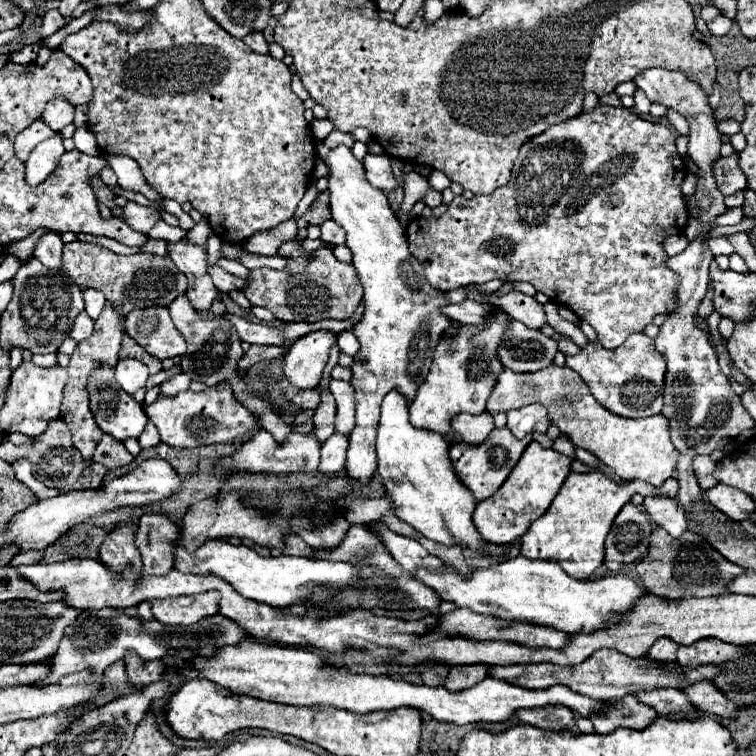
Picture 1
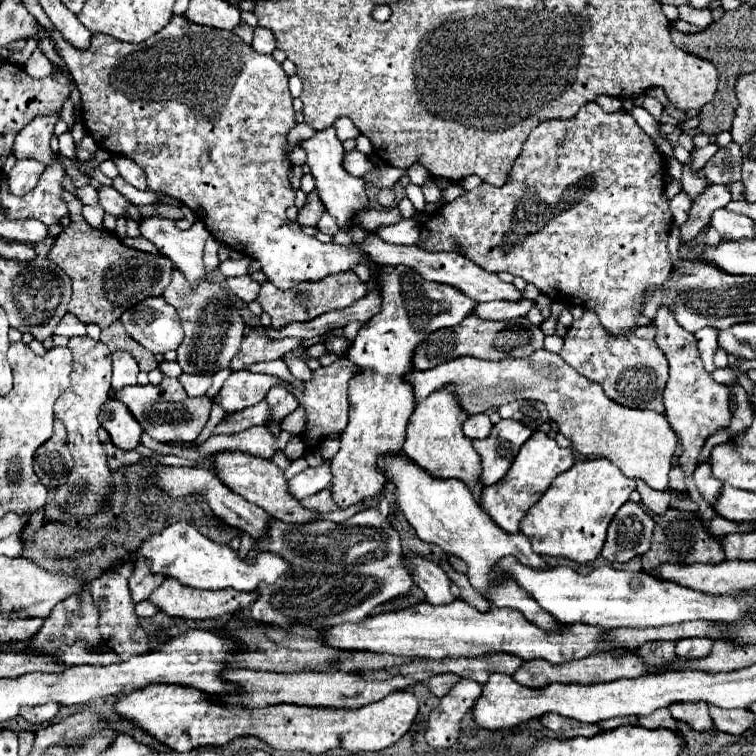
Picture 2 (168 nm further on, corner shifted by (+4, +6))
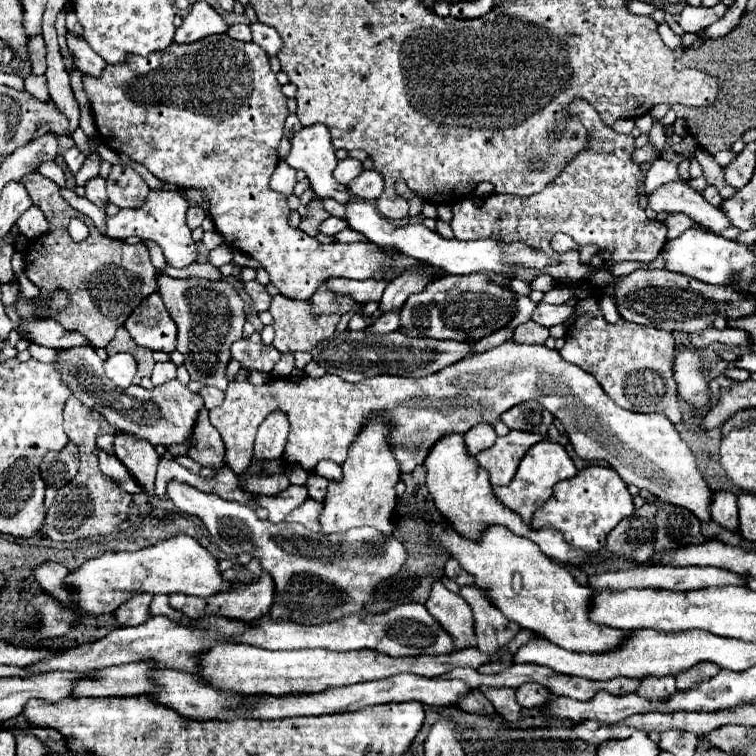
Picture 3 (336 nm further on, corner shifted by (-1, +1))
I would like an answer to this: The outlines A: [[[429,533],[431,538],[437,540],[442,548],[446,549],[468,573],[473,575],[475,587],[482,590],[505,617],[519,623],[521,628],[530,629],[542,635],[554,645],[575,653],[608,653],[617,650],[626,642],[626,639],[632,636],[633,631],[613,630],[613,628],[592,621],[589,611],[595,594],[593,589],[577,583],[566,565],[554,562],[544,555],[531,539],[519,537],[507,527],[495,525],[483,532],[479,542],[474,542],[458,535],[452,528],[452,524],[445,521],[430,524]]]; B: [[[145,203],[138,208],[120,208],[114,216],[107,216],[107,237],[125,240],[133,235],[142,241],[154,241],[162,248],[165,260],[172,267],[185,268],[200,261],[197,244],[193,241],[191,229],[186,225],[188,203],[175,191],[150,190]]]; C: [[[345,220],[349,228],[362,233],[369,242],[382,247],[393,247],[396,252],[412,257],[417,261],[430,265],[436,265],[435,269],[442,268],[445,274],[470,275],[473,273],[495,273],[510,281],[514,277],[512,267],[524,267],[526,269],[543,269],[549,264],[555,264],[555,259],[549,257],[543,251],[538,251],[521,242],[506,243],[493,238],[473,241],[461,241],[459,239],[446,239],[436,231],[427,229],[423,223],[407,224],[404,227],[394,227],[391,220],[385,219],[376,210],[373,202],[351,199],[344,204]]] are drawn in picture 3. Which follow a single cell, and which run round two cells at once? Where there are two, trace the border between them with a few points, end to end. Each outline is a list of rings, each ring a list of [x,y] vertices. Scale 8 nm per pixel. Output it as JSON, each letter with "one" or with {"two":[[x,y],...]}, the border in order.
{"A":"one","B":"one","C":"one"}

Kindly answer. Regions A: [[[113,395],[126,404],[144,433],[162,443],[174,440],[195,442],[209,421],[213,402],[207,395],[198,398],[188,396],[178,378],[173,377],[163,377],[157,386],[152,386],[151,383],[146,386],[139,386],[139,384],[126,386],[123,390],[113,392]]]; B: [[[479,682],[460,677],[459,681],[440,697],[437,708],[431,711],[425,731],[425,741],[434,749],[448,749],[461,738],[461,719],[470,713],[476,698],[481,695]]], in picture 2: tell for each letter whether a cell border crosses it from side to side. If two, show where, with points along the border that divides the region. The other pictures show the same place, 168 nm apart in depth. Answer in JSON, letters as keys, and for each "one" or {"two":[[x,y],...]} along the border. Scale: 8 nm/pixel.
{"A":"one","B":"one"}

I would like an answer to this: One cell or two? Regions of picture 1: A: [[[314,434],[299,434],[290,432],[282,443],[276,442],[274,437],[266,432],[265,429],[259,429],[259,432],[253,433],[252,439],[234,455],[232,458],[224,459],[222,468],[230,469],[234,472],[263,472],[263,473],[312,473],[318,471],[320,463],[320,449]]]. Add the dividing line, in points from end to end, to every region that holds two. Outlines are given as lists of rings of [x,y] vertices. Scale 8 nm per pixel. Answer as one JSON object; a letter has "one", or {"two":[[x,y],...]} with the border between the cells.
{"A":"one"}

